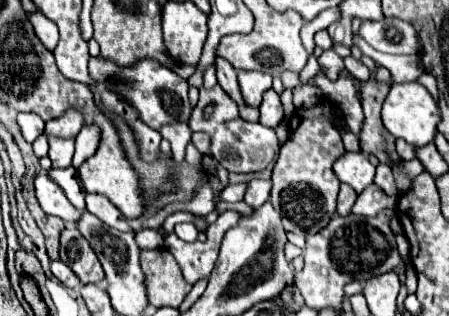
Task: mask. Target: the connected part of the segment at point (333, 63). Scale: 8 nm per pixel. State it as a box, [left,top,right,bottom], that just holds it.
[318,49,344,80]

